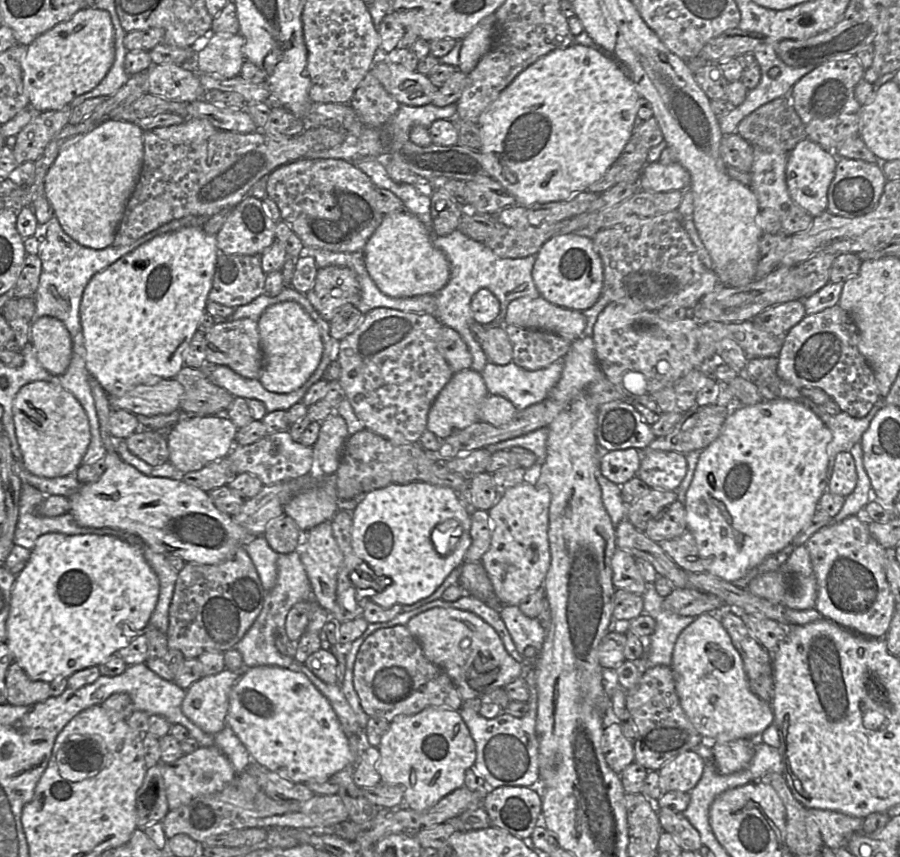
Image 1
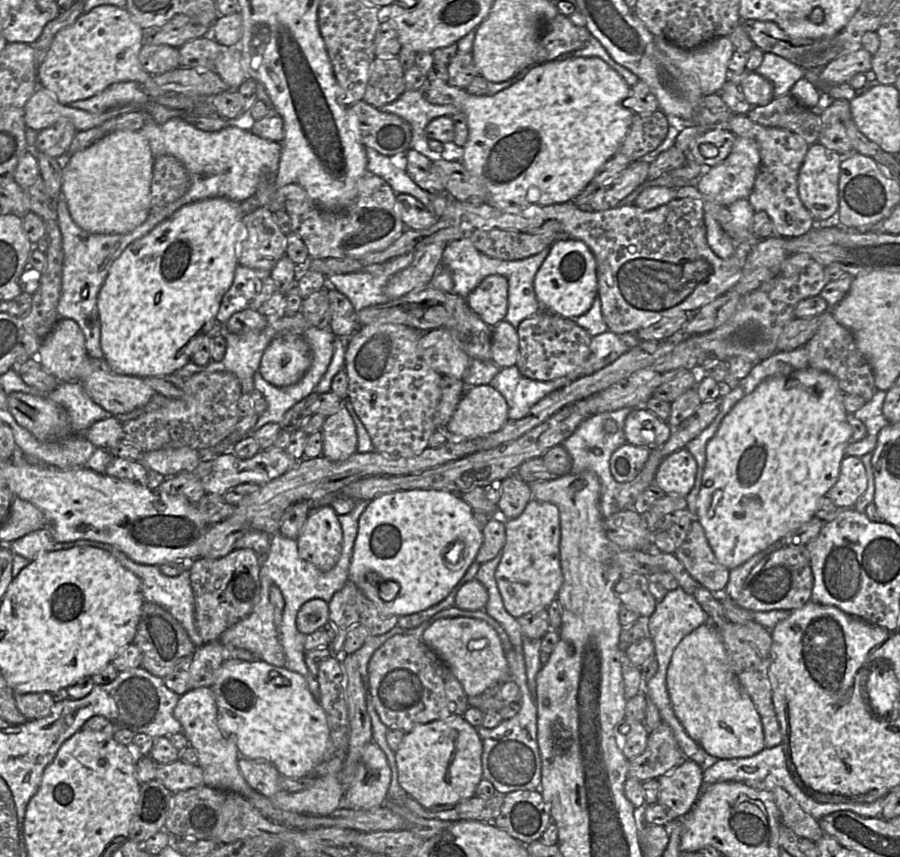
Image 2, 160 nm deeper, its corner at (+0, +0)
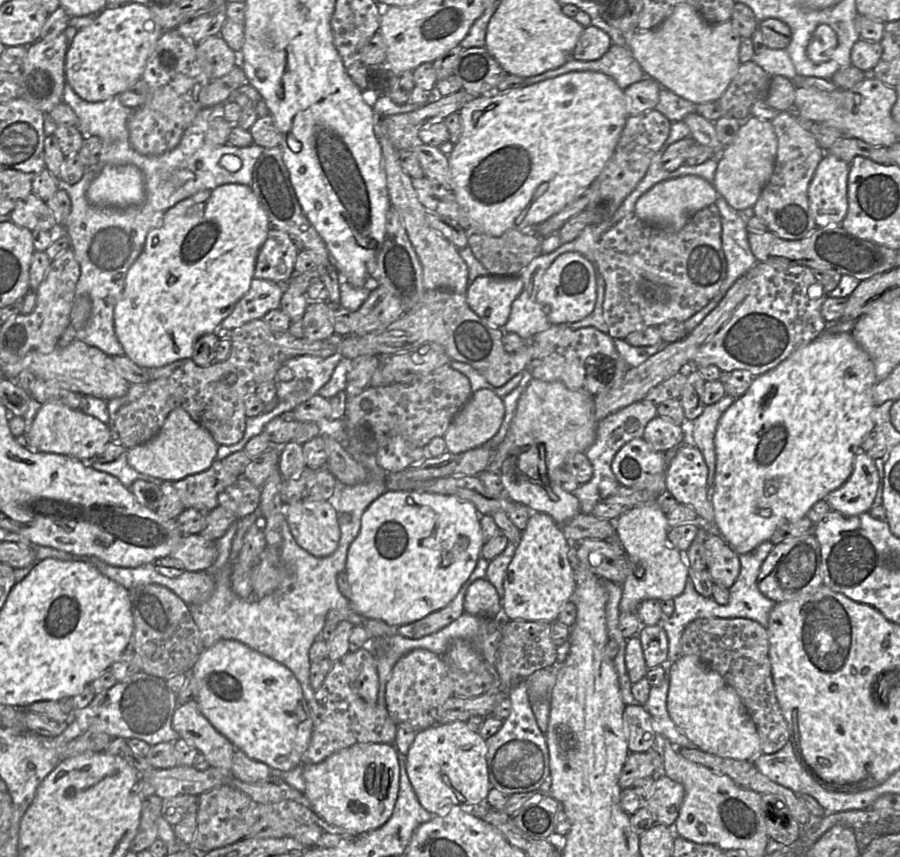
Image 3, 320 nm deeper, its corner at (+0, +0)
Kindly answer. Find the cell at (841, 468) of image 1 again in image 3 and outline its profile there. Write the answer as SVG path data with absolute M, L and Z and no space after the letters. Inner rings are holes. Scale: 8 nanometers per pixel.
M866 452L858 453L849 479L842 486L830 492L826 500L831 510L846 516L869 512L873 507L878 481L875 460L870 458Z

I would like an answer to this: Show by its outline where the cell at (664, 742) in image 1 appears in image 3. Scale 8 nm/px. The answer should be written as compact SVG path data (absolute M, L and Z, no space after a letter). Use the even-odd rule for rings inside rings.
M653 748L646 752L630 753L619 778L621 789L632 788L637 780L651 777L661 763L661 756Z

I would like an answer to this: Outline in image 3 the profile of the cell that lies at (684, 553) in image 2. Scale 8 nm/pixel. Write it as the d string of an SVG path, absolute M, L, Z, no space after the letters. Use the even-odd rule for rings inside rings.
M716 525L707 535L705 553L714 583L730 588L739 575L740 559L739 555L718 534Z

